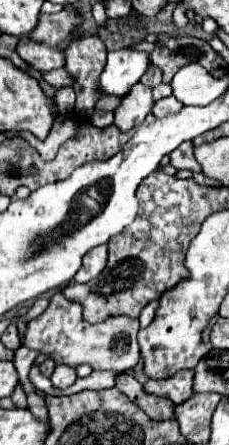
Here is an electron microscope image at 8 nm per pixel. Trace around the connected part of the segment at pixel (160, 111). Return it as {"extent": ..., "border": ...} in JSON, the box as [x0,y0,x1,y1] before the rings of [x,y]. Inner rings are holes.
{"extent":[152,95,184,119],"border":[[[170,95],[170,97],[164,97],[164,99],[156,101],[156,103],[154,103],[152,113],[160,119],[160,117],[168,117],[168,115],[180,113],[180,109],[182,109],[182,107],[184,107],[184,105],[182,105],[174,95]]]}

